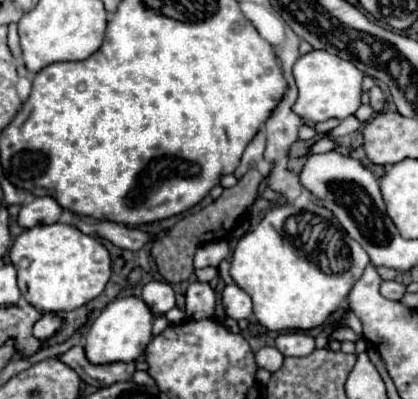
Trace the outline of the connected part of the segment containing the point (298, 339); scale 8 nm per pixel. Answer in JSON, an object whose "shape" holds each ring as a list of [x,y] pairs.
{"shape":[[[303,331],[297,333],[281,333],[275,339],[275,347],[285,357],[307,357],[315,349],[315,339]]]}

